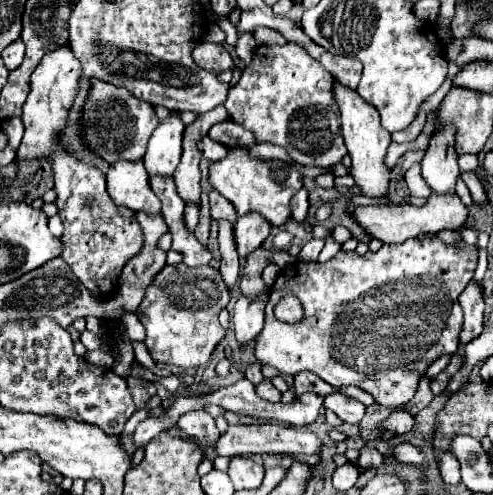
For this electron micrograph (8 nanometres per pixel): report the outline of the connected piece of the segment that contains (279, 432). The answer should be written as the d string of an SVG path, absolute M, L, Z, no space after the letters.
M258 424L258 426L230 426L226 434L220 436L216 452L220 456L250 456L250 454L318 454L324 442L302 428L286 428L276 424Z

